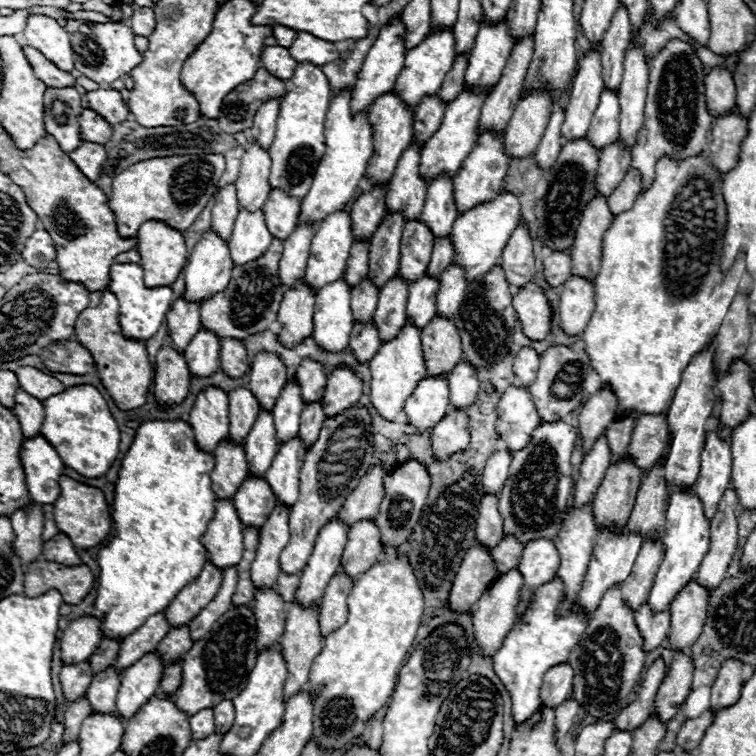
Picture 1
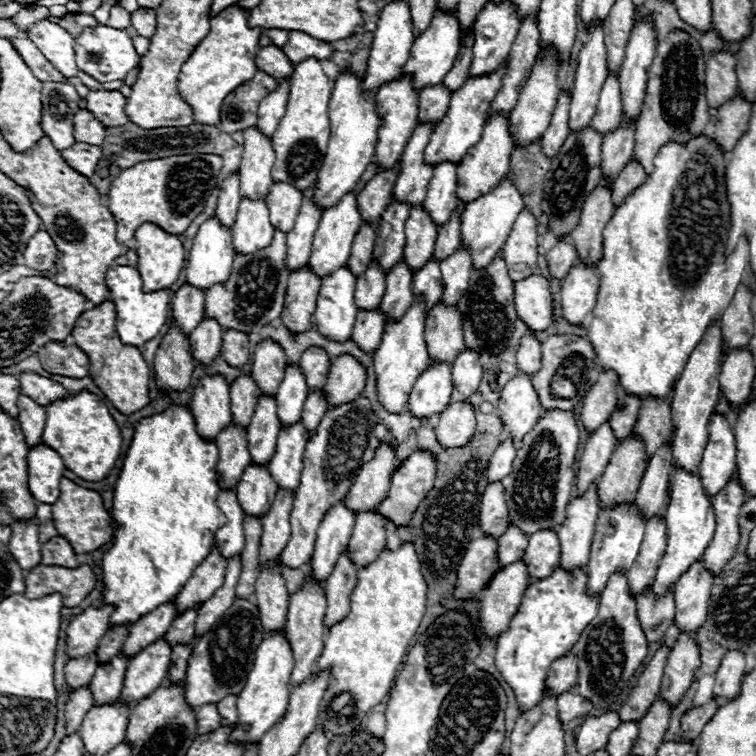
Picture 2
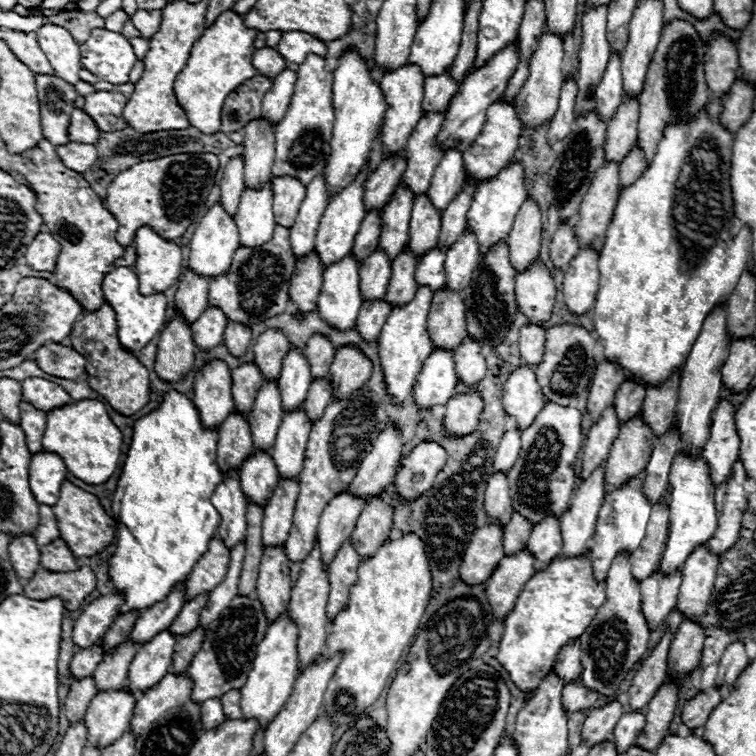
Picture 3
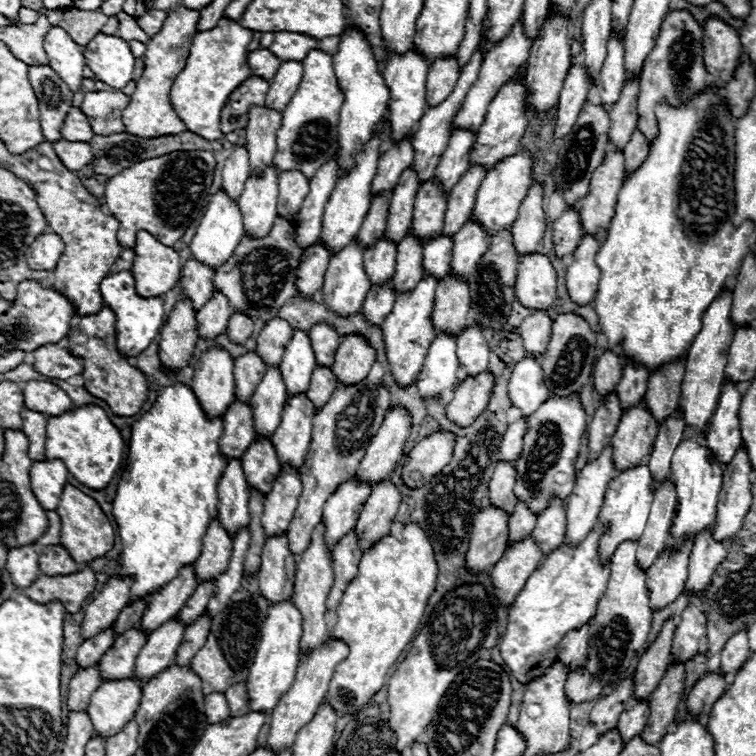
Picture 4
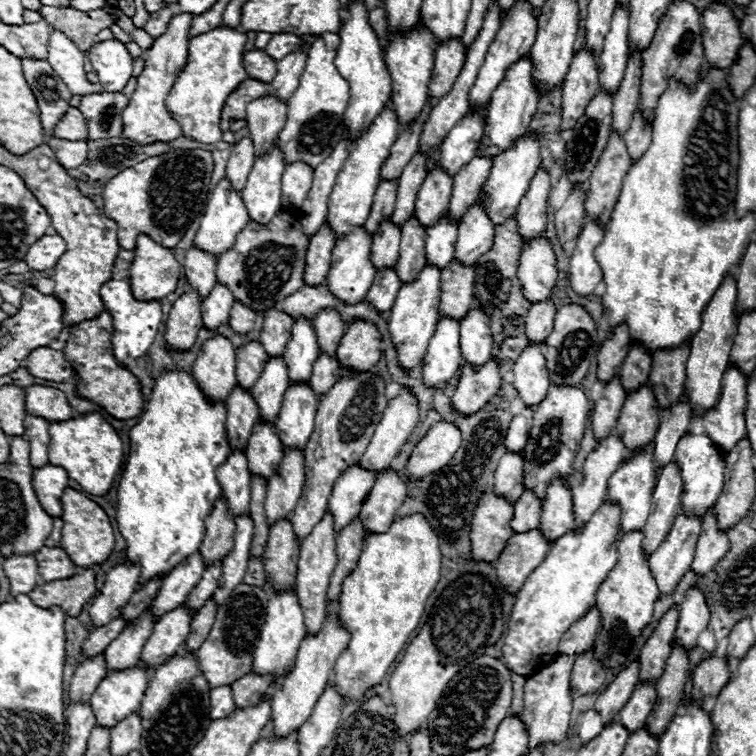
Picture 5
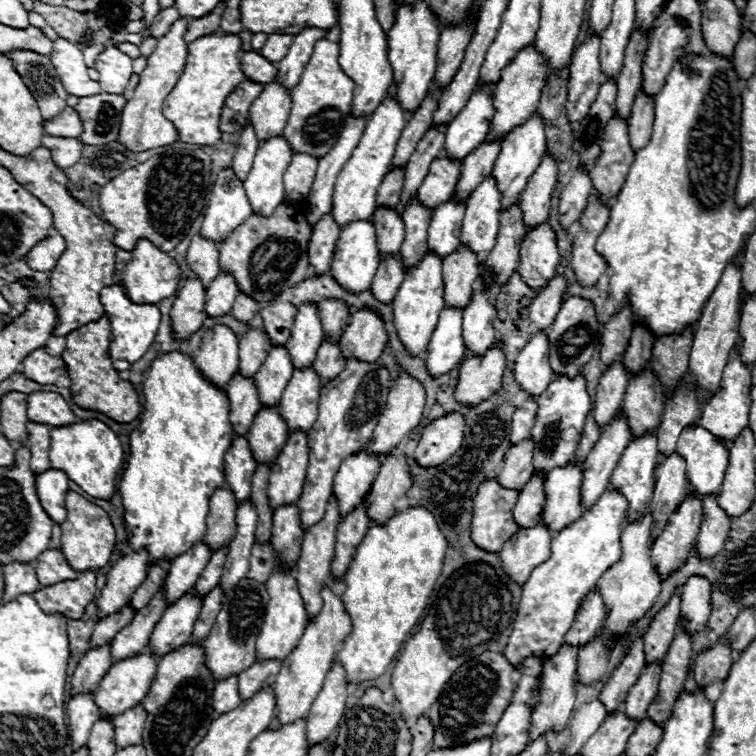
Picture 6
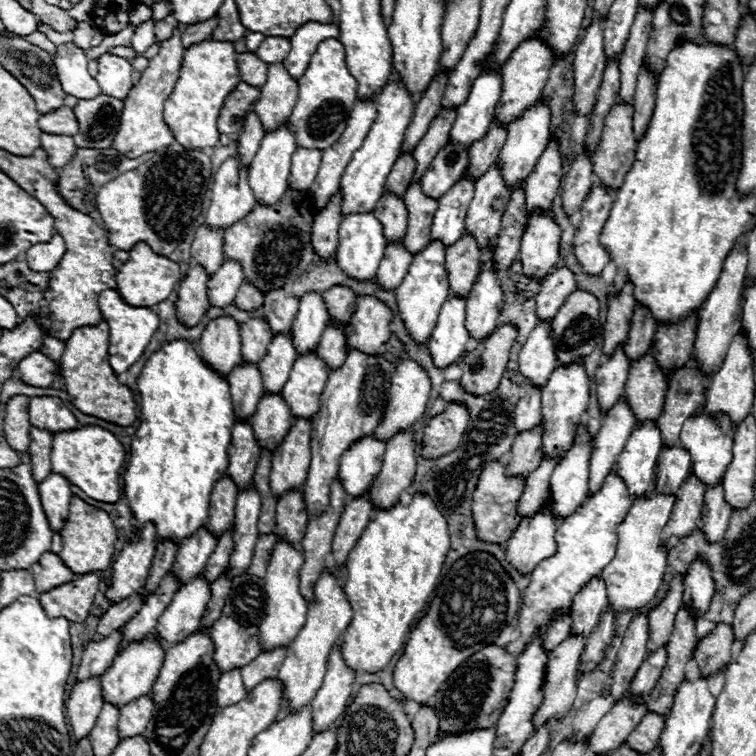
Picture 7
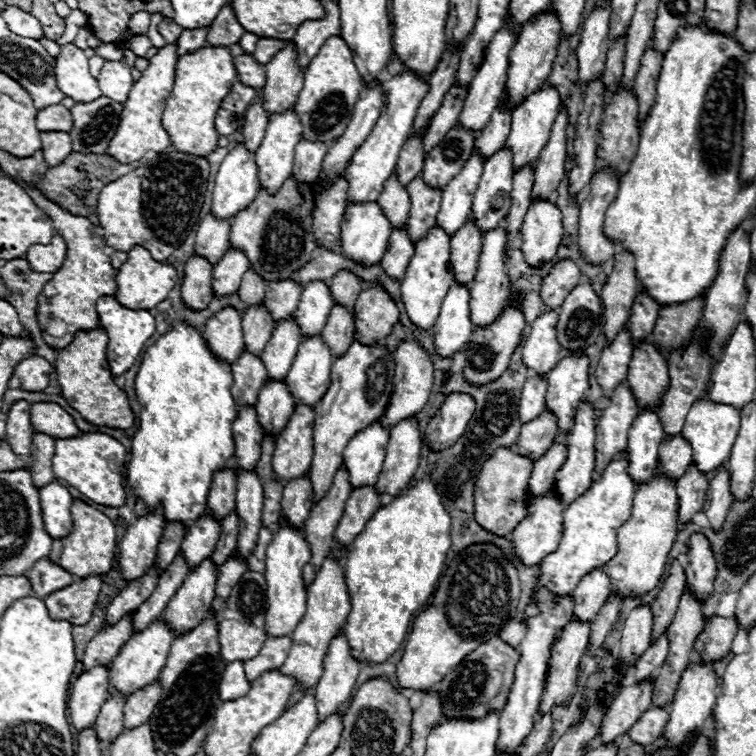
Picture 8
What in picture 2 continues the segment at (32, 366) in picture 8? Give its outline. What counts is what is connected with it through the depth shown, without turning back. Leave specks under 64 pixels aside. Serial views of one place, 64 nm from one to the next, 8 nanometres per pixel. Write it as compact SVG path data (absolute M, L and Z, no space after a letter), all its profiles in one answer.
M50 342L38 350L38 360L42 368L50 374L60 374L68 378L88 376L88 356L78 348L62 342Z

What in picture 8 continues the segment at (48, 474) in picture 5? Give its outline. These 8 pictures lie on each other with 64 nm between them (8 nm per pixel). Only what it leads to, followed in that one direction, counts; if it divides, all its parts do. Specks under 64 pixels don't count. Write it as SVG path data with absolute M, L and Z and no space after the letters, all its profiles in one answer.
M52 482L44 488L40 488L39 492L42 516L46 518L46 532L58 540L66 538L66 534L72 532L72 514L70 514L72 496L70 496L70 492L58 482Z

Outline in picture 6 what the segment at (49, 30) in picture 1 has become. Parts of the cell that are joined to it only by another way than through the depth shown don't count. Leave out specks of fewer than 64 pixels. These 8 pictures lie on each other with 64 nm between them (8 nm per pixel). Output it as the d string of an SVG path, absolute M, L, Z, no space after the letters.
M66 38L54 42L50 62L54 64L56 74L60 76L68 94L82 98L102 92L100 84L96 80L90 80L88 76L88 66L84 64L82 50L76 44L68 42Z

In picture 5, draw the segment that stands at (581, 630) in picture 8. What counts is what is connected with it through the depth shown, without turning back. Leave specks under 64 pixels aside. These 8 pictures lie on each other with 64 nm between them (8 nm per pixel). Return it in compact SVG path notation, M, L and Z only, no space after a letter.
M558 654L554 662L548 662L538 674L530 676L524 686L524 710L522 720L528 730L528 748L536 748L546 742L562 742L568 726L570 726L570 712L572 712L572 688L570 688L570 676L572 676L574 658Z

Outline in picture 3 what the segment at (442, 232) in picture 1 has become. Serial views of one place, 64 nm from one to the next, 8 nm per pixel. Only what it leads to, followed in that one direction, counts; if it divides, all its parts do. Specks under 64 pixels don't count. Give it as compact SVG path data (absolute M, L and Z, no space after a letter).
M450 148L444 158L438 162L432 184L428 188L428 196L430 200L434 200L432 204L444 212L446 206L450 204L450 200L458 194L458 188L462 186L466 178L464 172L464 158L462 158L462 150L460 148Z

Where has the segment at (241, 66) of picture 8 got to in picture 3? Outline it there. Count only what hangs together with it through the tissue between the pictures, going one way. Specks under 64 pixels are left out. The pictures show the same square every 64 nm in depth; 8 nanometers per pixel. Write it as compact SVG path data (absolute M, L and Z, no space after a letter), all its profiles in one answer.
M260 48L252 54L252 66L258 70L258 74L276 78L286 68L286 60L274 48Z

